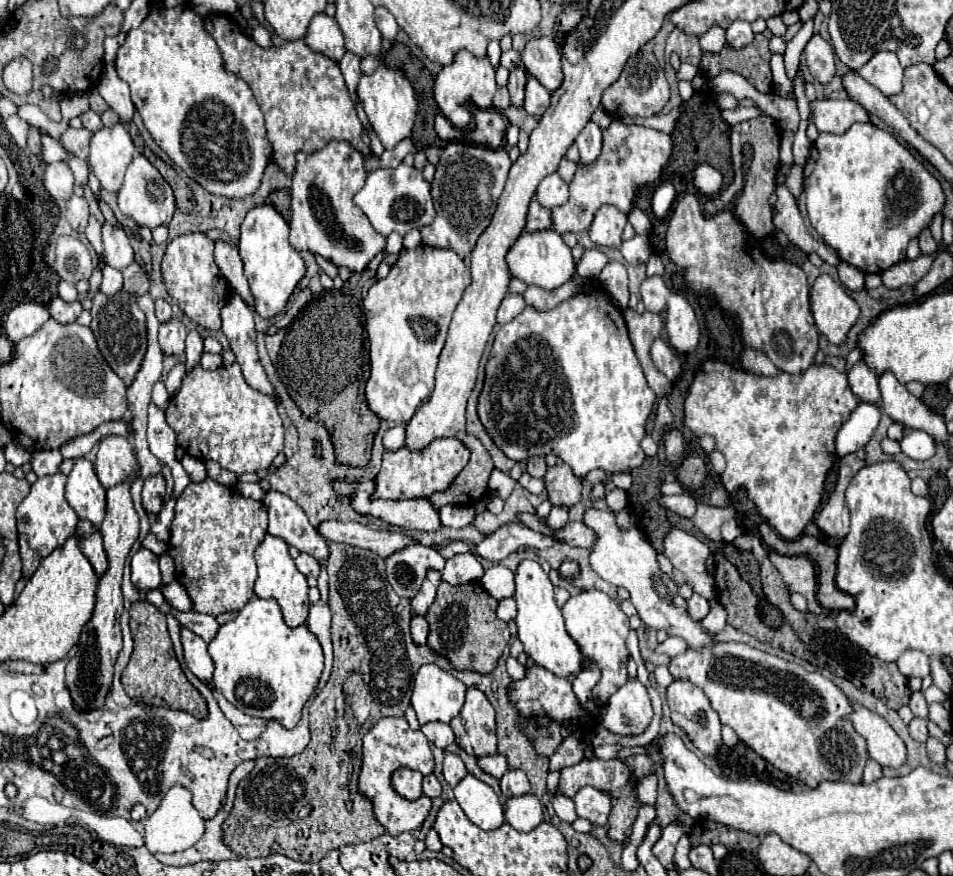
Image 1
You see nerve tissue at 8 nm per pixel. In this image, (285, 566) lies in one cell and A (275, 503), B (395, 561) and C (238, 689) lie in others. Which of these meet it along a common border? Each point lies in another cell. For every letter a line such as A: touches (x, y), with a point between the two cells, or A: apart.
A: touches (278, 538)
B: apart
C: touches (280, 611)

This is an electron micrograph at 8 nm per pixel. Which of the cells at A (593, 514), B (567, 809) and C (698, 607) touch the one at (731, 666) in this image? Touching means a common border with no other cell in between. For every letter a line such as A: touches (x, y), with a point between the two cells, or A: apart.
A: touches (702, 646)
B: apart
C: apart

